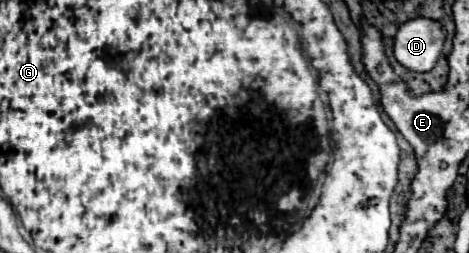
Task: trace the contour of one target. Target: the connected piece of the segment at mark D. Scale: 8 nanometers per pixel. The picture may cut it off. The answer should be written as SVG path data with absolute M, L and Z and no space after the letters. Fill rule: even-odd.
M412 18L398 26L394 34L394 56L412 72L428 72L434 68L446 32L440 22L430 18Z

